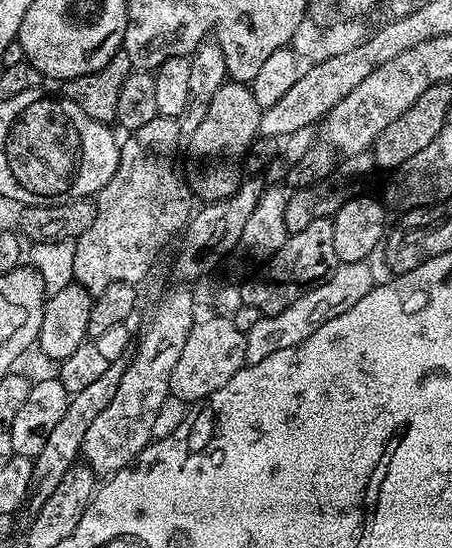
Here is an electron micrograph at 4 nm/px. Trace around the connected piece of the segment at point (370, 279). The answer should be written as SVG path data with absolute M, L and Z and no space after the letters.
M370 261L340 262L329 280L293 300L293 304L289 304L285 312L260 318L257 324L246 332L248 363L260 362L265 360L265 356L273 356L273 352L281 352L281 348L293 348L309 340L309 336L313 336L313 332L317 332L321 324L333 320L333 316L341 316L341 312L349 312L349 308L353 308L357 300L369 296L369 292L377 285L377 277L375 278L374 272L371 271L371 265Z

